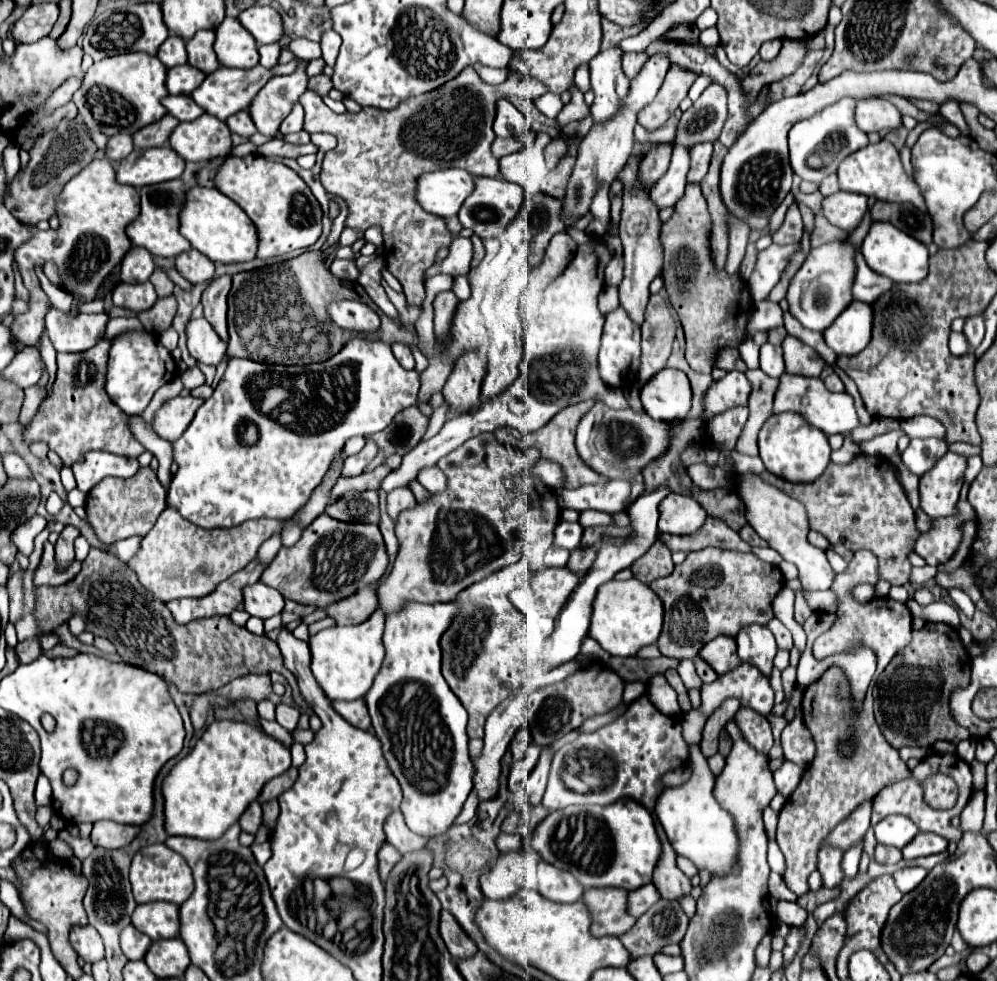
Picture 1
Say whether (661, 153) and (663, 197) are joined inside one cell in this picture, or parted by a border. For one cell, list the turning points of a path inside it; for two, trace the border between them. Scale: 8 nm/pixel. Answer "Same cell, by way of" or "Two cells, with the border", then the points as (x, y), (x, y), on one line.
Two cells, with the border (650, 190), (654, 183), (658, 182), (658, 179), (661, 179), (662, 175), (665, 175), (666, 171), (668, 171), (673, 144)

